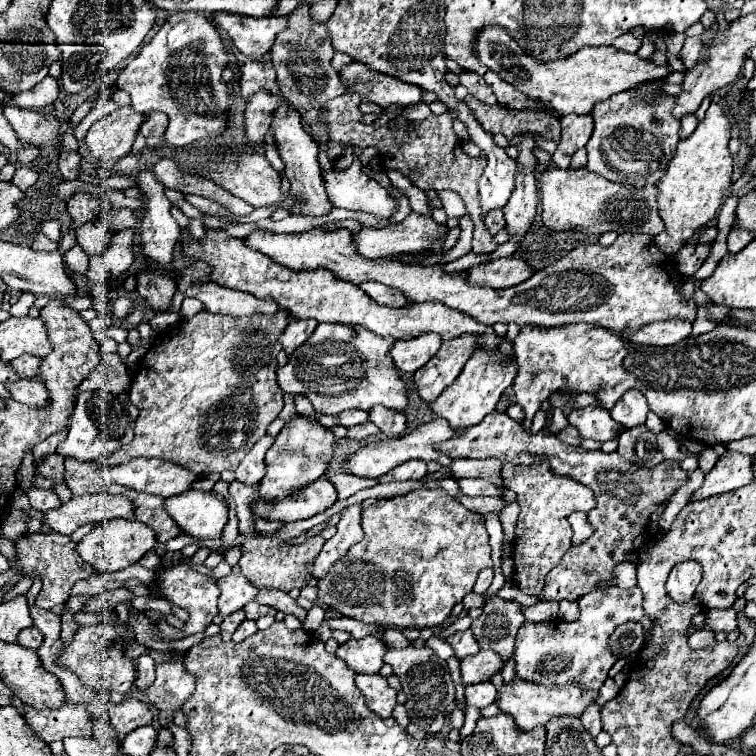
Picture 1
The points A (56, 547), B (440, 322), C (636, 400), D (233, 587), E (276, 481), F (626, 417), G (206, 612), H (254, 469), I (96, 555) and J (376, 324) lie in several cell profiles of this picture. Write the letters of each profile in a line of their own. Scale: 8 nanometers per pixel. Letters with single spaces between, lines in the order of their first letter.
A
B J
C F
D
E
G
H
I

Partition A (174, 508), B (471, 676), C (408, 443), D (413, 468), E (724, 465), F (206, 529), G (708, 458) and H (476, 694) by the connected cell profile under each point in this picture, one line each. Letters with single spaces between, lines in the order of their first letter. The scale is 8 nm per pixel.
A F
B
C
D
E
G
H

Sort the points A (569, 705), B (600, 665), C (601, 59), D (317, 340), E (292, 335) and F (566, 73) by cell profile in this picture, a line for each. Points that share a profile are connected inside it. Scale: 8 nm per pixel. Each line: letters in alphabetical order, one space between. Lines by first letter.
A
B
C F
D
E

